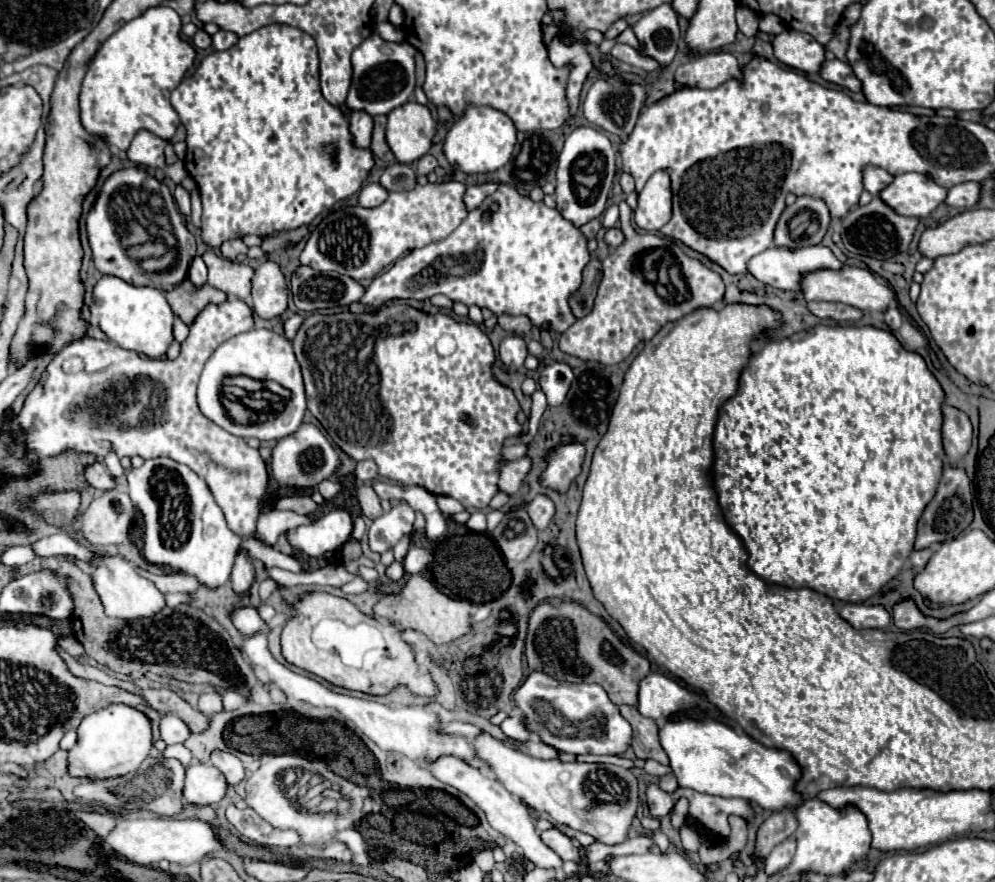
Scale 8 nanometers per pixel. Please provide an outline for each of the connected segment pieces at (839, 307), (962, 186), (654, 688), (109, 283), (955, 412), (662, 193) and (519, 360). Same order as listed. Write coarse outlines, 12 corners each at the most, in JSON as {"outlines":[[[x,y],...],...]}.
{"outlines":[[[811,301],[807,309],[821,319],[857,321],[859,309],[845,303]],[[967,181],[947,189],[945,203],[973,207],[979,183]],[[649,673],[637,711],[649,719],[699,705],[677,681]],[[115,275],[89,309],[123,349],[159,357],[173,341],[163,291]],[[943,405],[943,447],[959,465],[971,447],[969,417]],[[651,175],[635,209],[635,223],[659,231],[671,219],[671,183]],[[519,335],[501,341],[499,357],[507,369],[521,369],[527,345]]]}

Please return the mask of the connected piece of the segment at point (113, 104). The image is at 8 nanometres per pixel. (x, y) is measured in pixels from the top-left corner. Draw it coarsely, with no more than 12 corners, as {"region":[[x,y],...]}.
{"region":[[157,5],[97,49],[79,97],[95,139],[165,141],[195,61]]}

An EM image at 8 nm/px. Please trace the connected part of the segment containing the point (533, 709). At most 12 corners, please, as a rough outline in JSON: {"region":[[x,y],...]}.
{"region":[[533,671],[513,701],[563,753],[621,755],[631,725],[601,685]]}

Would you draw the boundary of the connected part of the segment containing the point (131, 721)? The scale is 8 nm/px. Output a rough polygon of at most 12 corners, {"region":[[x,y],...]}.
{"region":[[129,705],[87,715],[71,777],[113,779],[149,755],[151,723]]}

